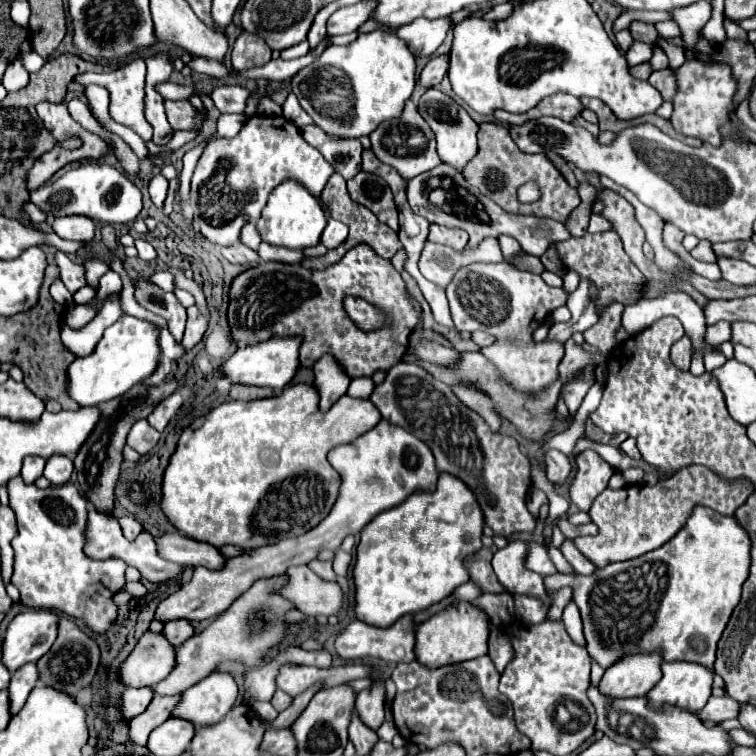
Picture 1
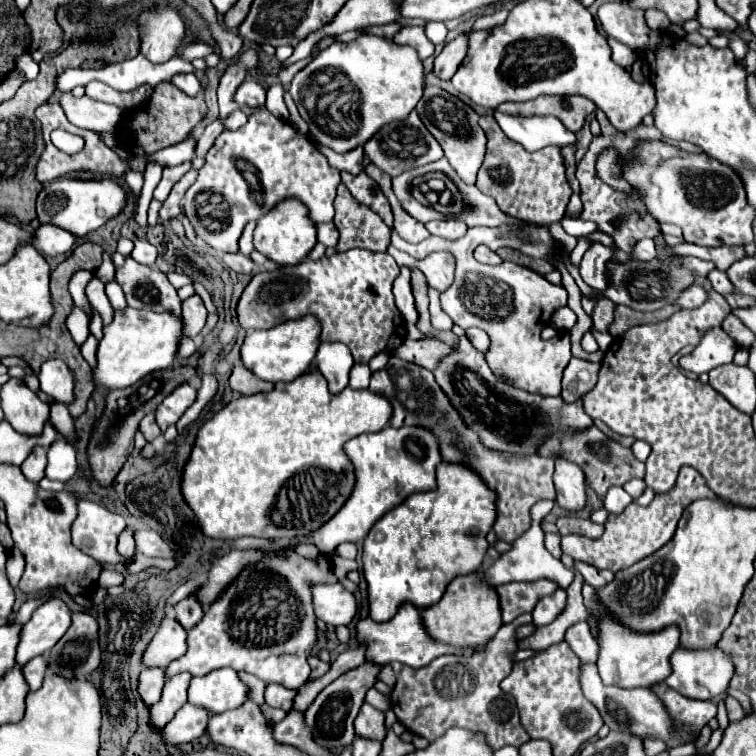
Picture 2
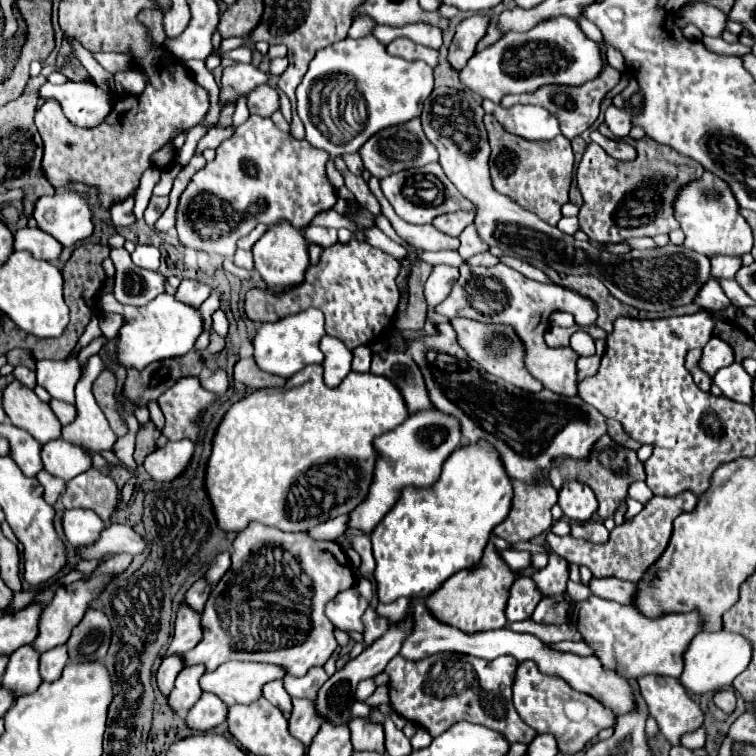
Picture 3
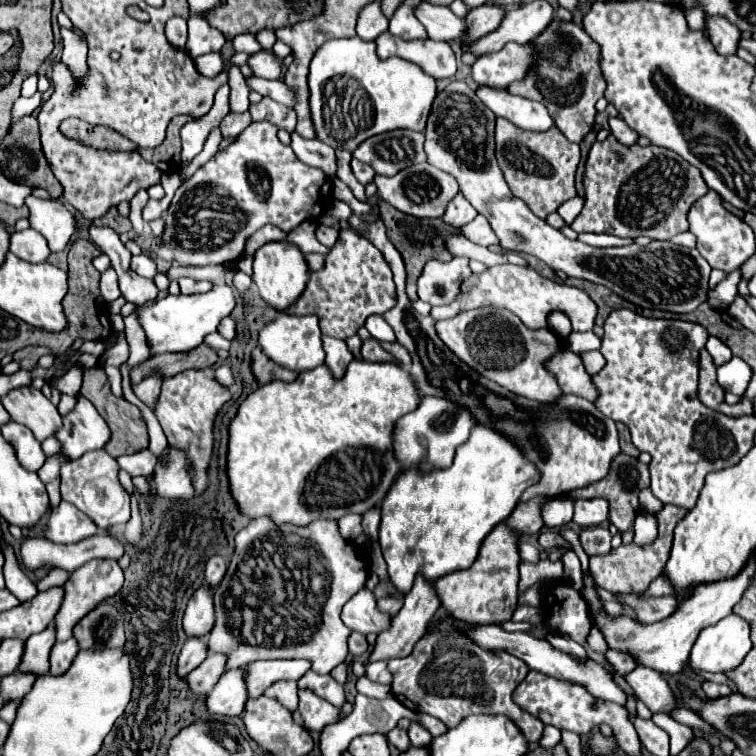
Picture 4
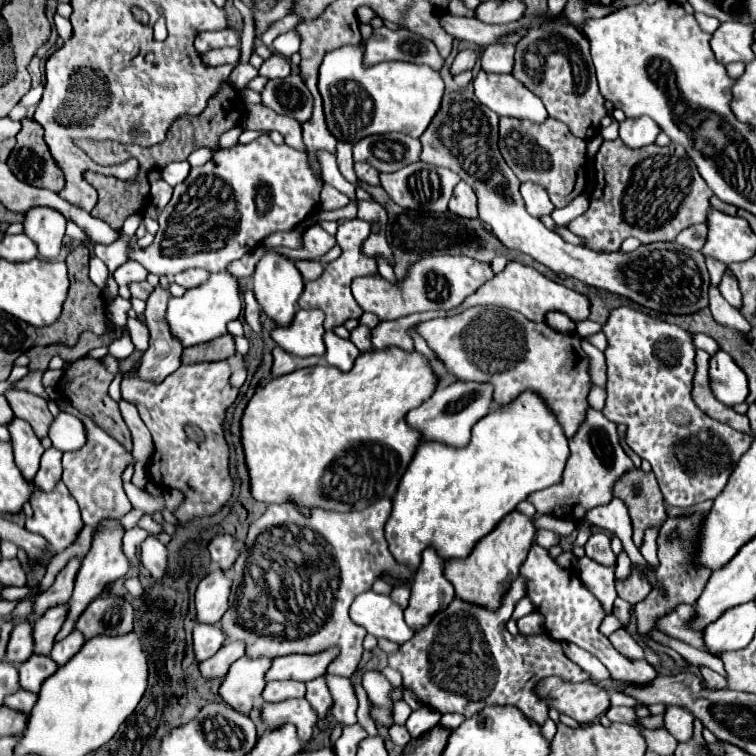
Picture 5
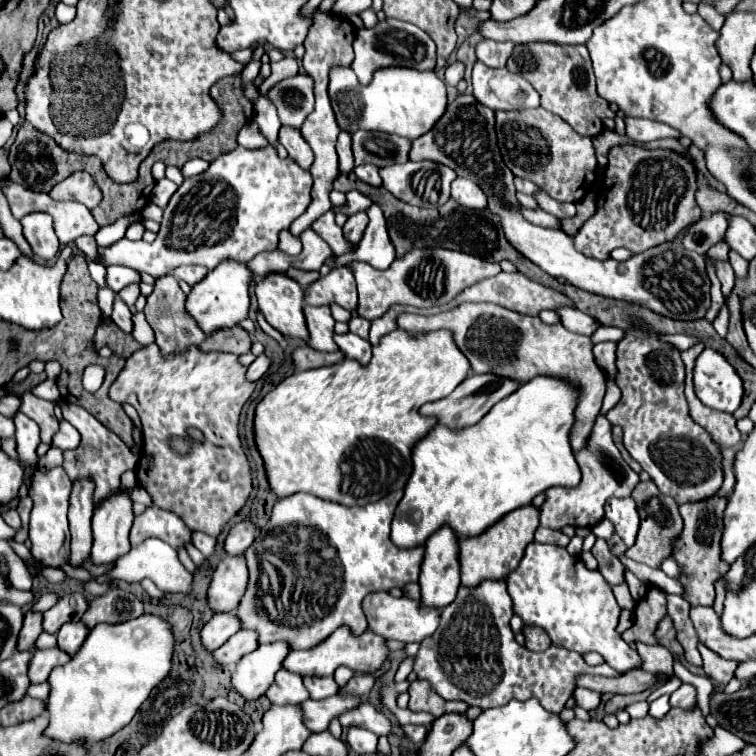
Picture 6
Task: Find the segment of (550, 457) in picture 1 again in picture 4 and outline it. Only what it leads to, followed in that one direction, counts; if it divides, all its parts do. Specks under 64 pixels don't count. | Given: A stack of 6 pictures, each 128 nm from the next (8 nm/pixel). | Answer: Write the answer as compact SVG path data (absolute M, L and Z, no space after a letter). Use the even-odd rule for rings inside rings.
M592 498L592 500L576 500L574 502L574 518L580 526L598 526L608 520L608 500Z

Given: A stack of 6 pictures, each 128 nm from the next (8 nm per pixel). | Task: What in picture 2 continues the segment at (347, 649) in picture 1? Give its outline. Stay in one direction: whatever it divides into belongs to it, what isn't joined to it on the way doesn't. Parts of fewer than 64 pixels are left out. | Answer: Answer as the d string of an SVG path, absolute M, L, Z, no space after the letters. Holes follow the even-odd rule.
M402 604L396 612L396 616L388 622L374 622L374 620L360 620L356 624L356 640L358 644L366 646L366 658L376 662L376 664L390 664L390 662L402 662L410 668L420 668L430 664L434 658L442 656L442 654L468 654L474 650L460 650L460 648L452 648L452 646L444 646L434 642L420 620L420 610L416 610L412 604Z

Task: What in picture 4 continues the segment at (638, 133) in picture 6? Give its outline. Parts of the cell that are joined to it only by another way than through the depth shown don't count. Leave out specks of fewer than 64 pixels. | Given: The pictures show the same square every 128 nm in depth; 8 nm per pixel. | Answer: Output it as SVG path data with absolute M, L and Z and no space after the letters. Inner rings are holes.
M610 118L610 120L608 120L608 124L610 124L612 134L618 138L618 142L622 142L622 144L626 144L626 146L636 144L638 134L636 134L634 130L630 130L630 128L628 128L628 124L626 124L624 120L620 120L620 118Z

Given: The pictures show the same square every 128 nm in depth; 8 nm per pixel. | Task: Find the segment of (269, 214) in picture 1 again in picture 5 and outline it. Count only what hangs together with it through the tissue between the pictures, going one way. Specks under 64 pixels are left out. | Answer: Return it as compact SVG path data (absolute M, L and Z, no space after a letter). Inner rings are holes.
M268 250L256 264L256 270L252 276L252 290L254 290L254 296L260 302L262 310L266 312L266 316L272 318L276 324L288 326L294 318L296 302L304 290L304 278L290 258L286 258L284 254L278 254L274 250Z

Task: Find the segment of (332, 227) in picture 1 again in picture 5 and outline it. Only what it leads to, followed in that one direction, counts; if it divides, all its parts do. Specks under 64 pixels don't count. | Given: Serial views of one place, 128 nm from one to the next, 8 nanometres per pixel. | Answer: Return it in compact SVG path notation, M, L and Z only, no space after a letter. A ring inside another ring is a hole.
M314 224L304 232L304 250L308 258L318 258L320 254L328 252L334 244L336 244L336 238L330 236L320 224Z

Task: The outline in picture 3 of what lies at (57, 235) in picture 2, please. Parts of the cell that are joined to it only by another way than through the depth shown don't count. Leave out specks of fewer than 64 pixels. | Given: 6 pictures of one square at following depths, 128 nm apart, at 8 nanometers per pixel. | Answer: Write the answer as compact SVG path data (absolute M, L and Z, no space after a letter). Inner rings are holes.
M26 226L26 228L16 230L14 250L28 250L34 258L52 262L60 256L64 246L58 240L54 240L54 236L48 236L44 230Z

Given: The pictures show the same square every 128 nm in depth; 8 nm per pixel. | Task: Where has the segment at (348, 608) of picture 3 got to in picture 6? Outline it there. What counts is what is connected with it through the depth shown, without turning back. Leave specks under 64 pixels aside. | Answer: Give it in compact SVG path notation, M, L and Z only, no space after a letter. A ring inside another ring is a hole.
M372 592L364 598L364 616L368 620L368 628L378 636L408 644L408 642L422 642L426 636L430 636L436 630L440 620L440 610L424 608L420 606L418 600L410 600L406 596L394 598L388 592Z

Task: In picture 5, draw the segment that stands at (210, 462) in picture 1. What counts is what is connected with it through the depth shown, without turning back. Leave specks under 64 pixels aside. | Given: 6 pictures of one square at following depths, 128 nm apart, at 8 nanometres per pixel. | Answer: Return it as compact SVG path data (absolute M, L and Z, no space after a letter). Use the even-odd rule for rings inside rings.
M400 348L372 350L356 358L350 372L340 372L330 366L312 366L270 380L248 402L240 432L244 460L250 476L250 494L256 502L286 504L292 502L308 516L310 508L324 508L330 512L352 512L374 504L382 498L392 498L402 474L408 468L420 434L406 424L406 414L418 408L436 388L436 376L418 352L404 352Z

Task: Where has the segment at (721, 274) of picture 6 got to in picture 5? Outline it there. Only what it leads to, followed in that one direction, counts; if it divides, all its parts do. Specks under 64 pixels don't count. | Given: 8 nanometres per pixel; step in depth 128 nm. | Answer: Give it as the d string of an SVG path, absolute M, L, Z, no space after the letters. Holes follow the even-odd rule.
M722 276L720 292L722 292L722 296L730 302L730 306L734 306L736 310L742 308L742 294L740 294L738 284L736 284L734 278L730 278L730 276Z

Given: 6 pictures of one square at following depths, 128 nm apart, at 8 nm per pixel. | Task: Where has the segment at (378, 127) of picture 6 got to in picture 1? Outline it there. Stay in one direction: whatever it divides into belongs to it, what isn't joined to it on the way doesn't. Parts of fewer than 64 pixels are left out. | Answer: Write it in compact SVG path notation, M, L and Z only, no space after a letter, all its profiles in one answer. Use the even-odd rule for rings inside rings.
M372 30L368 34L360 34L348 46L328 46L322 56L318 56L310 66L302 68L292 78L292 92L298 96L302 108L314 118L316 126L332 136L360 138L368 136L376 130L384 120L392 120L402 114L404 102L410 98L416 82L416 64L414 54L408 50L404 40L400 40L394 32Z

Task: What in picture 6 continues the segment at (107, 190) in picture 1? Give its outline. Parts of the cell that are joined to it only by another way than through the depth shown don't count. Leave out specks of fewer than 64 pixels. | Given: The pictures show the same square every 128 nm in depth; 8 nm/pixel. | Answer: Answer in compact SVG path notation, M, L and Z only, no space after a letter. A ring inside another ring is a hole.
M34 212L22 220L24 238L32 246L32 252L42 260L54 260L58 254L58 240L54 230L54 220L46 212Z

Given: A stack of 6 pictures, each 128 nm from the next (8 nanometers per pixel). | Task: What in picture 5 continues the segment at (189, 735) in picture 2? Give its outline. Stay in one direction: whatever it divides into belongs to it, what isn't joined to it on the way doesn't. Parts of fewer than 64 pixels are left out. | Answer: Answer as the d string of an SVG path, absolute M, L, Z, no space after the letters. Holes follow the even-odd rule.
M246 656L236 660L218 690L220 698L236 712L248 714L266 686L264 674L270 668L270 662L272 660L268 658L250 660Z

